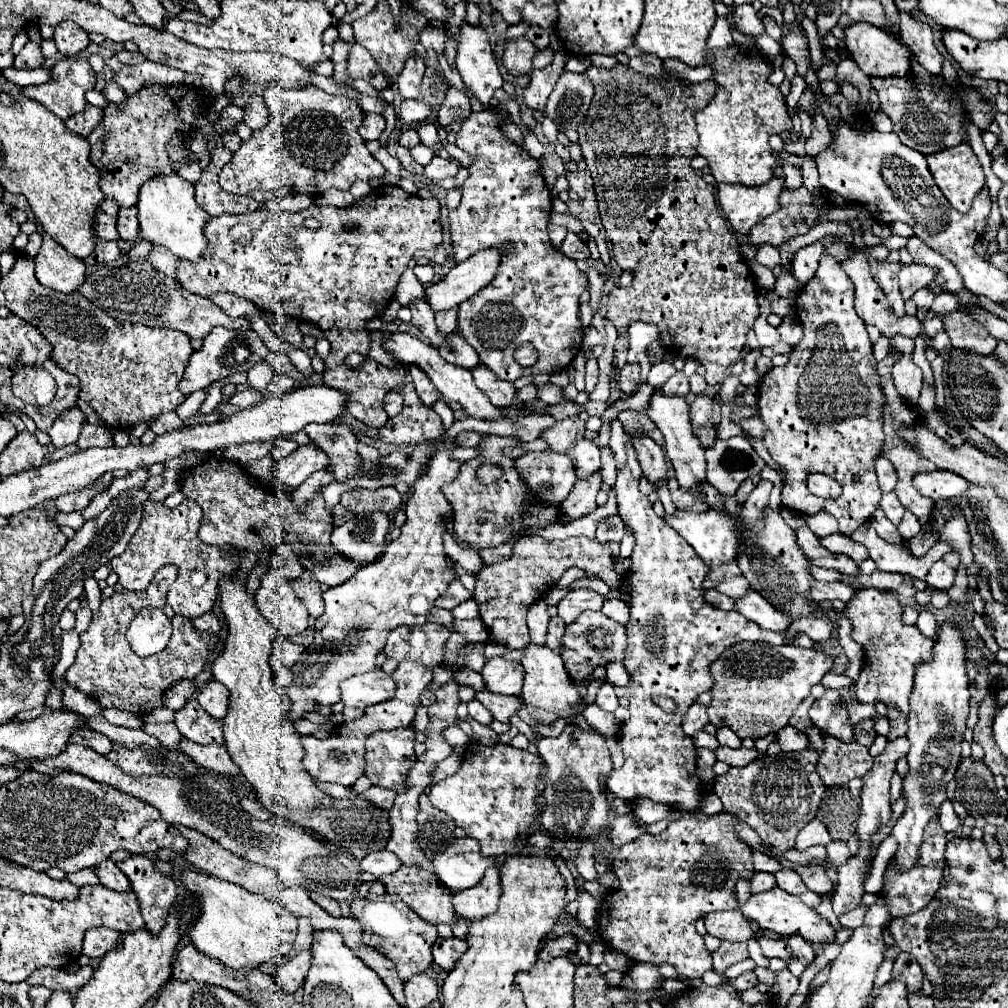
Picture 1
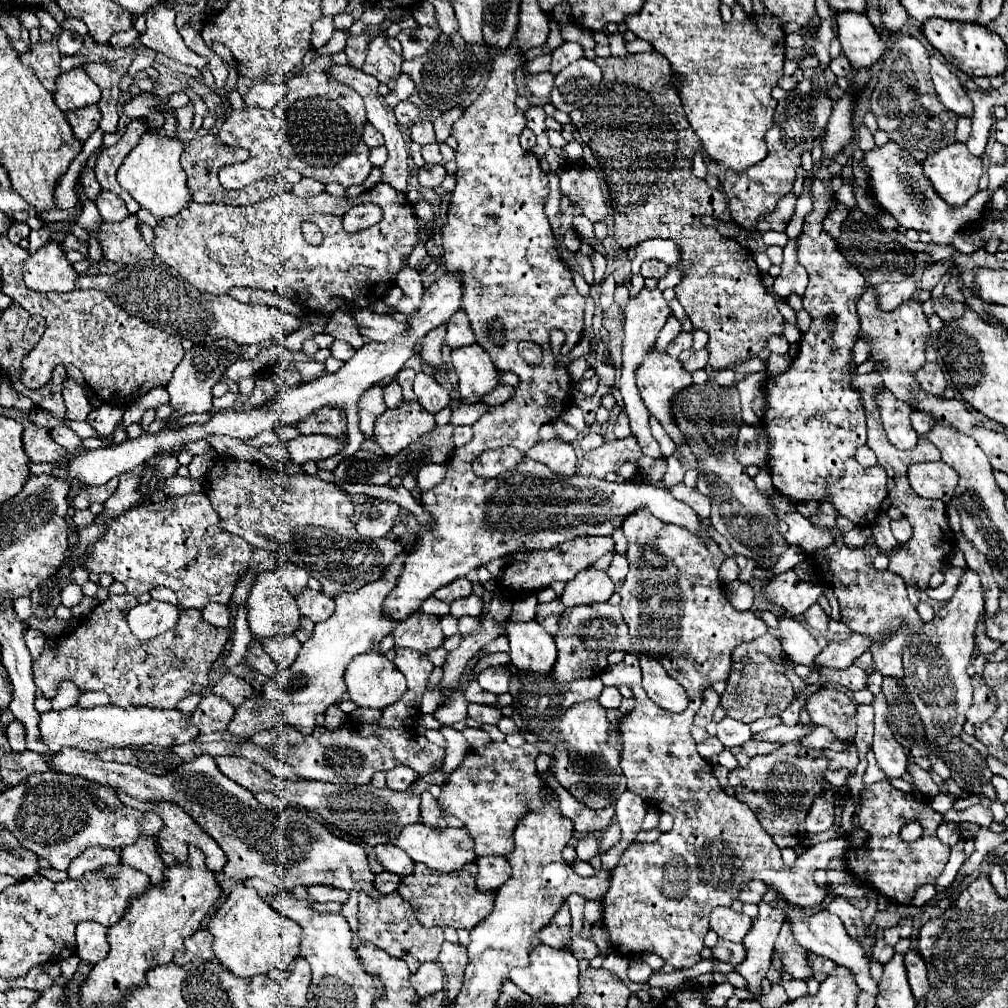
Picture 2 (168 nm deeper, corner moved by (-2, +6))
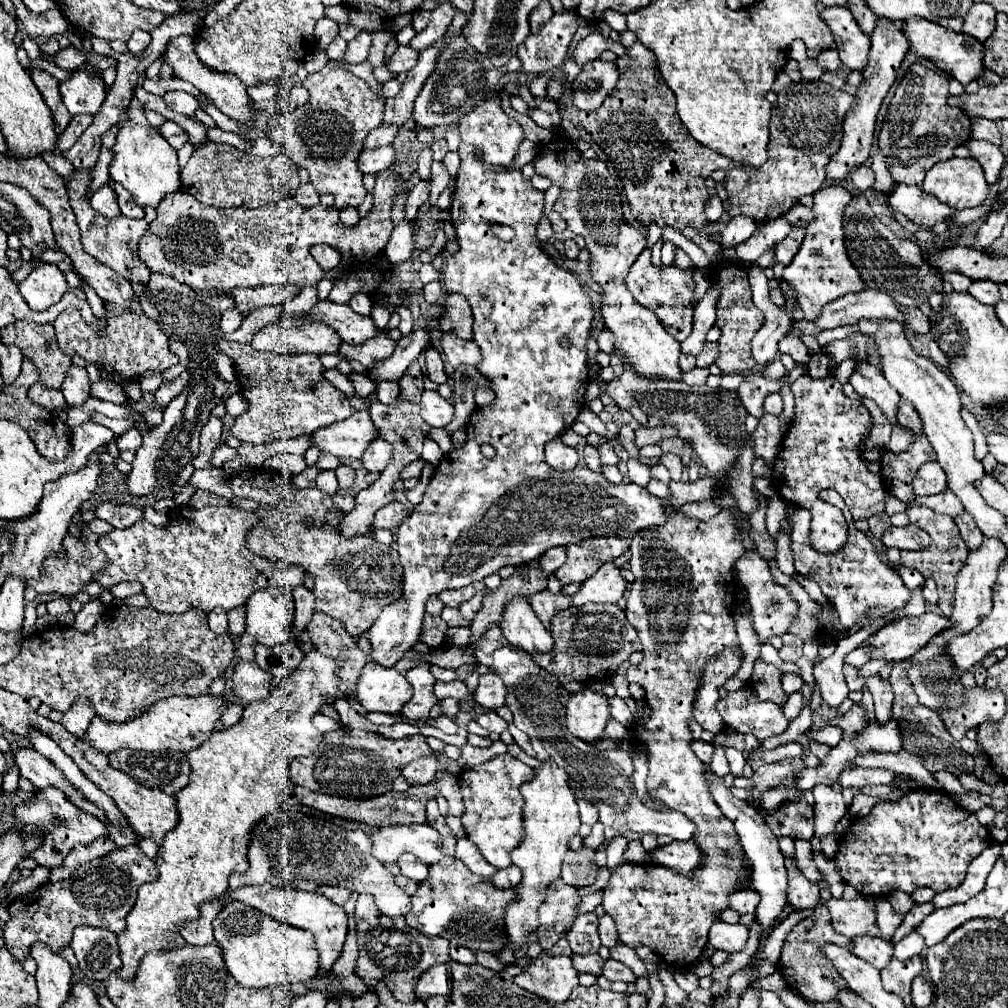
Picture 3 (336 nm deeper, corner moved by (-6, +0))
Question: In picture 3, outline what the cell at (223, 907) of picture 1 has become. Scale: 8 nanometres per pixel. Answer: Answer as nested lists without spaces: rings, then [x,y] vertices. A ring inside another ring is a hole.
[[[229,902],[213,920],[213,928],[229,972],[245,988],[307,982],[319,974],[319,952],[309,932],[279,922],[243,902]]]

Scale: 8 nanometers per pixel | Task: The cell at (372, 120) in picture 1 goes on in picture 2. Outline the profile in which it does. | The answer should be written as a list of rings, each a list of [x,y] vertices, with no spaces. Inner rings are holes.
[[[365,124],[365,130],[363,130],[363,140],[367,142],[369,148],[375,148],[375,146],[381,146],[383,144],[381,132],[375,126],[367,126],[367,124]]]

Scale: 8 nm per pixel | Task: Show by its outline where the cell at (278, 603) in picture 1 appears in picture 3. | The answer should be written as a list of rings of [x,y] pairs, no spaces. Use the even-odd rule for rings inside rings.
[[[263,588],[245,604],[247,630],[259,644],[277,646],[293,634],[293,592],[287,588]]]

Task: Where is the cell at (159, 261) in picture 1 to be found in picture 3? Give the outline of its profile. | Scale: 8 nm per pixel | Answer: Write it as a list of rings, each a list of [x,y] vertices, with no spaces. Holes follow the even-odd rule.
[[[73,168],[69,180],[67,180],[67,194],[69,194],[69,204],[73,208],[73,214],[77,218],[77,224],[81,228],[81,244],[85,248],[85,252],[89,252],[91,256],[95,256],[99,262],[107,264],[109,268],[113,268],[115,272],[119,272],[123,278],[127,278],[129,282],[139,282],[145,284],[149,280],[151,270],[139,260],[137,256],[137,244],[141,240],[141,236],[147,232],[149,224],[145,220],[131,220],[125,216],[117,216],[113,220],[97,214],[87,198],[89,192],[89,184],[91,184],[91,170],[77,170]]]

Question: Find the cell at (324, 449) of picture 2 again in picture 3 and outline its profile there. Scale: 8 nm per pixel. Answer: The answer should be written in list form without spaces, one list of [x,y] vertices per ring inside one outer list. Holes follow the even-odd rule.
[[[355,410],[353,416],[349,416],[349,420],[341,420],[337,424],[329,424],[321,430],[315,432],[311,446],[317,446],[321,452],[329,452],[333,456],[345,456],[345,458],[361,458],[363,452],[367,450],[367,446],[379,436],[371,416],[367,410]]]

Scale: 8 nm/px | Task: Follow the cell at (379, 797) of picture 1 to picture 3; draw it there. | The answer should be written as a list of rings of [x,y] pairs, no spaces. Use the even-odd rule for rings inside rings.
[[[425,756],[425,760],[415,760],[411,764],[407,764],[403,768],[403,776],[415,786],[419,784],[427,784],[435,778],[437,772],[437,760],[433,760],[433,756]]]

